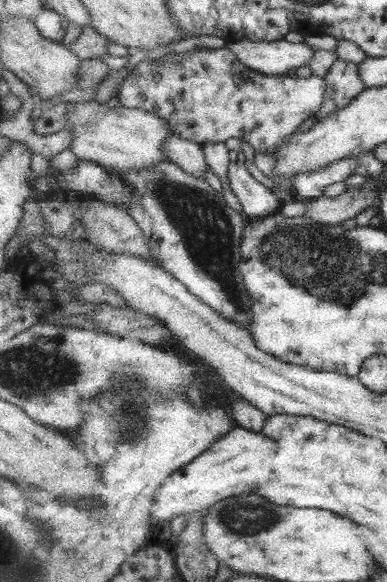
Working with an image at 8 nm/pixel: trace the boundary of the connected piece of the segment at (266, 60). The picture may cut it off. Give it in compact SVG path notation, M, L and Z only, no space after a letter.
M245 40L228 47L250 69L276 77L284 77L288 71L310 65L314 57L312 47L303 42Z

